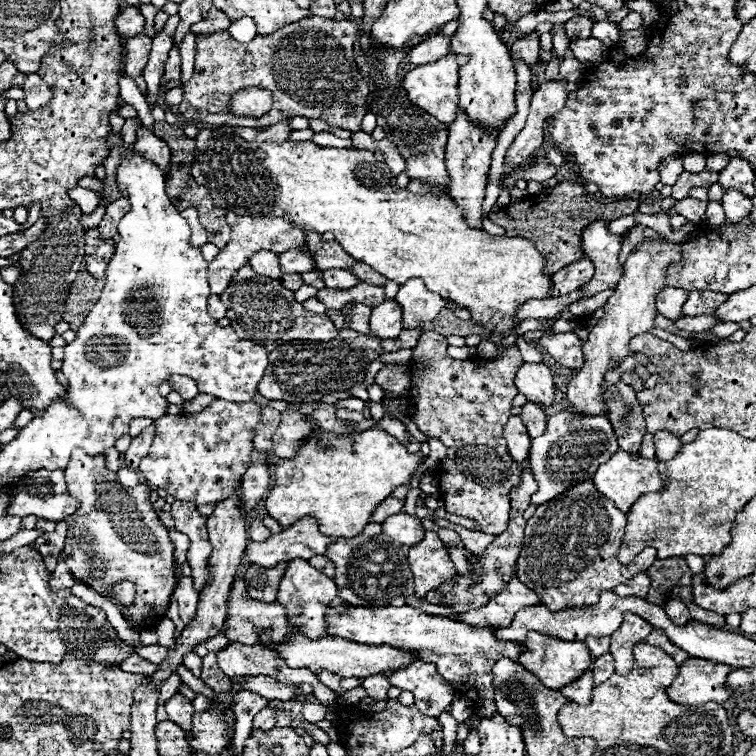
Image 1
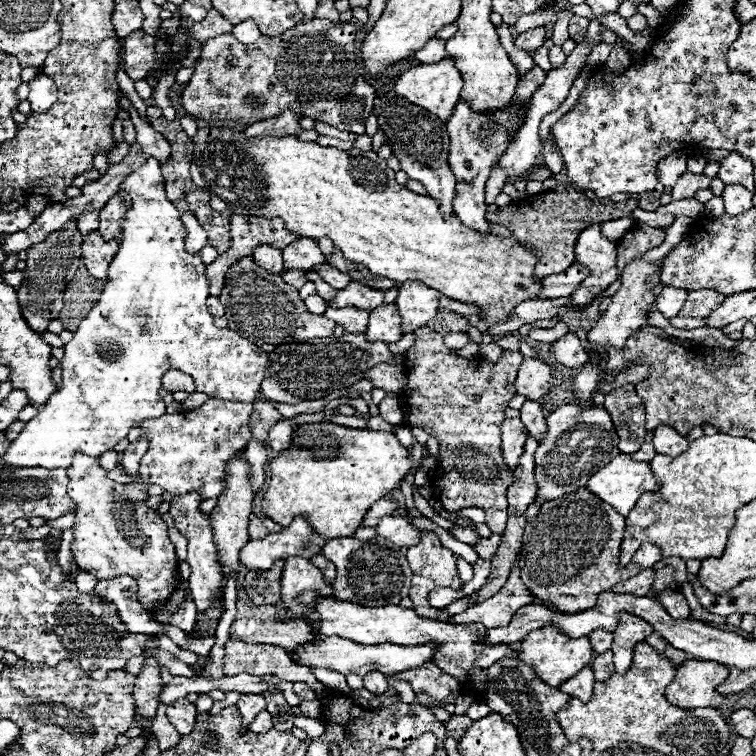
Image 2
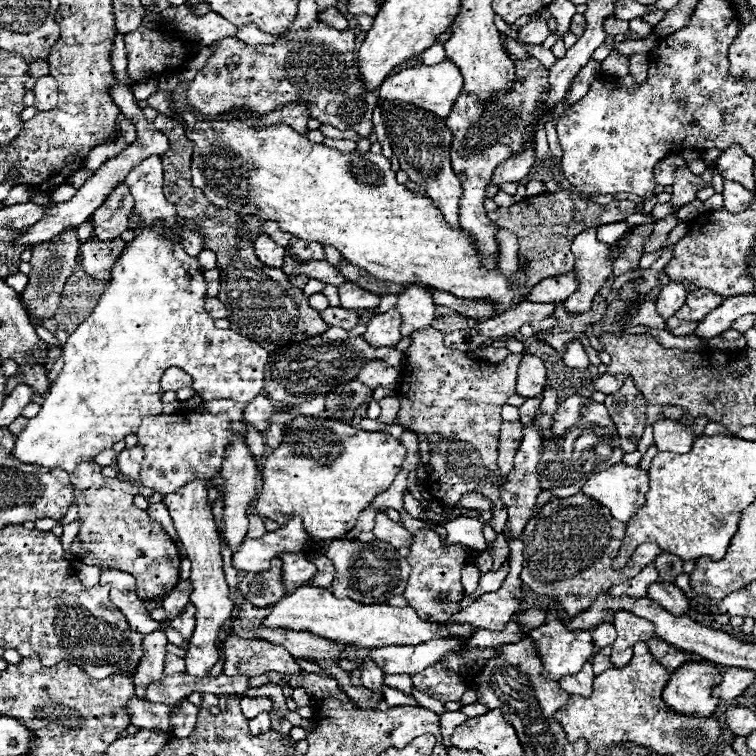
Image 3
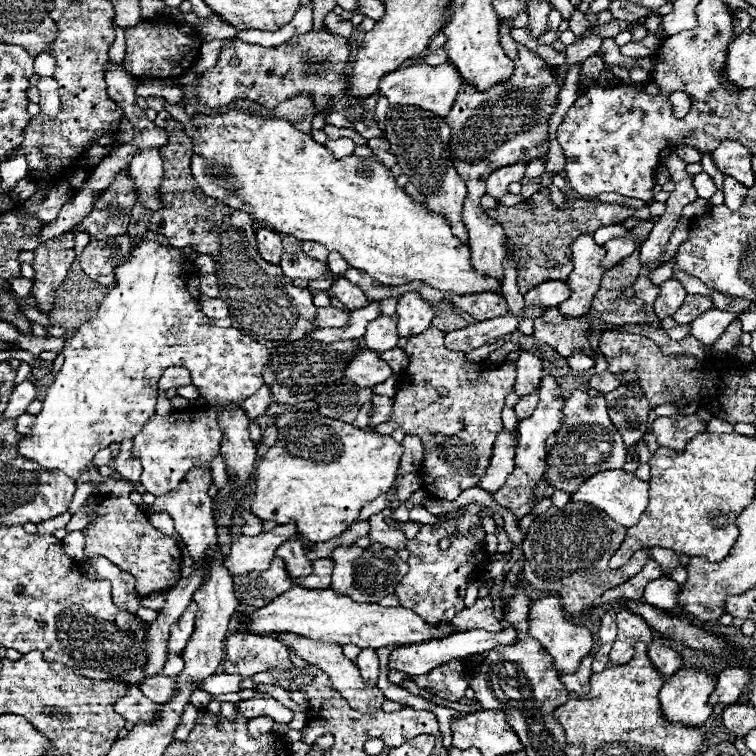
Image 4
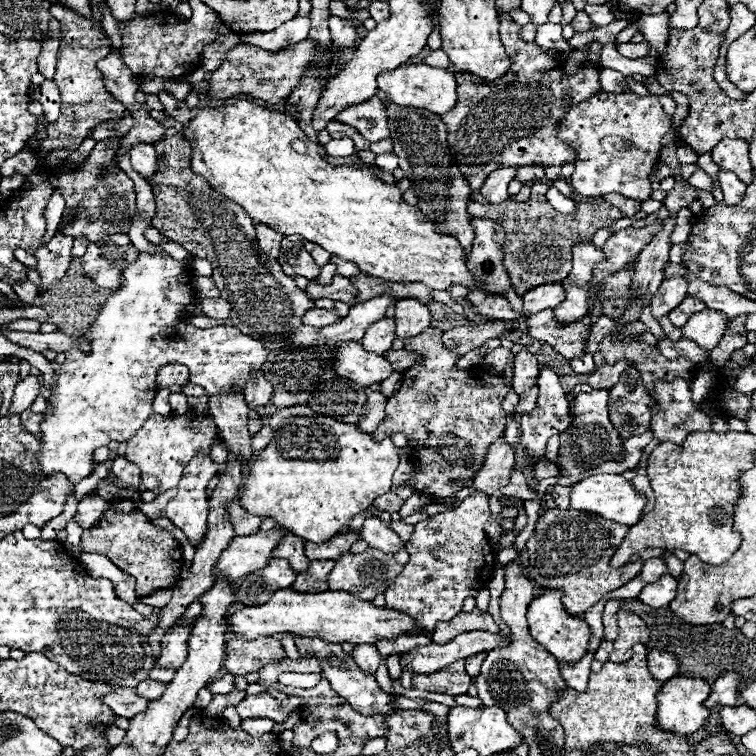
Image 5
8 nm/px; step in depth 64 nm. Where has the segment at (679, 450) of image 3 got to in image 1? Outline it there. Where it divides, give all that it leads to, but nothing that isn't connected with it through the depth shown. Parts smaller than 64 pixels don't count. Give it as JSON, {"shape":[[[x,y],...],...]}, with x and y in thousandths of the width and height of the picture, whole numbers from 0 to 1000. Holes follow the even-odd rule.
{"shape":[[[873,569],[865,574],[865,587],[868,587],[868,606],[873,606],[873,608],[892,606],[902,590],[899,579],[881,569]]]}

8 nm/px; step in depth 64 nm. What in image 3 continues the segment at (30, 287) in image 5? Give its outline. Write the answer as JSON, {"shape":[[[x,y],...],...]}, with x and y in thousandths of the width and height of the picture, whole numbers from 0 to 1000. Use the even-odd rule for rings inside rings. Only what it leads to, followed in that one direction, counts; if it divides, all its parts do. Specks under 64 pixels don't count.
{"shape":[[[24,360],[24,362],[16,362],[16,365],[8,368],[8,376],[26,389],[26,386],[32,386],[32,381],[37,378],[37,365],[32,365],[32,362],[26,362],[26,360]]]}

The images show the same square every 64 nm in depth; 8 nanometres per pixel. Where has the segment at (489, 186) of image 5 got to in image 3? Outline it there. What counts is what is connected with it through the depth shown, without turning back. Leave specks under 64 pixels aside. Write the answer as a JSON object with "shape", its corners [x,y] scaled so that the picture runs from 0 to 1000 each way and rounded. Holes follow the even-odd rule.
{"shape":[[[698,185],[698,201],[690,201],[688,206],[677,206],[677,212],[669,212],[656,222],[651,233],[651,243],[661,249],[667,241],[685,241],[701,230],[706,220],[706,185]]]}

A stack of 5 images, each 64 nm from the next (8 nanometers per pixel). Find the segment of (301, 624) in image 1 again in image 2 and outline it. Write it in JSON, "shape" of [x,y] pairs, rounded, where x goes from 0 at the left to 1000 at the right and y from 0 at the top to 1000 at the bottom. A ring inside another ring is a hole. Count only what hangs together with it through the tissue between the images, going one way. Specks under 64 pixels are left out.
{"shape":[[[384,735],[376,741],[376,757],[373,757],[373,796],[386,804],[386,810],[397,810],[397,817],[418,820],[418,810],[413,804],[402,804],[399,799],[392,799],[389,791],[394,783],[402,783],[407,778],[418,778],[423,788],[442,788],[439,775],[429,770],[426,757],[399,735]]]}

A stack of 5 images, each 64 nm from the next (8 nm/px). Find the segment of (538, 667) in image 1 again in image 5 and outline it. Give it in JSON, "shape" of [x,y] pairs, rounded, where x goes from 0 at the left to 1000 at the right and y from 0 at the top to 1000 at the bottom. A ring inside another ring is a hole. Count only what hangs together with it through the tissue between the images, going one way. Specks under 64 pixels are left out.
{"shape":[[[722,778],[712,791],[706,791],[698,802],[698,825],[701,825],[701,839],[712,852],[717,852],[730,868],[746,876],[762,876],[767,868],[775,865],[780,833],[772,817],[754,815],[746,802],[743,802],[743,780],[735,778]]]}

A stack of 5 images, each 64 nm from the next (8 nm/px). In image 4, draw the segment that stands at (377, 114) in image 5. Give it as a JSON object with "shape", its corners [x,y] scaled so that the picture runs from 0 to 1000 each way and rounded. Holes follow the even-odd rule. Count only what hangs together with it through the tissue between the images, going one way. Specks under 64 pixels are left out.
{"shape":[[[407,42],[392,53],[384,53],[381,58],[373,58],[370,63],[344,63],[341,58],[325,58],[310,50],[294,63],[288,85],[265,101],[259,111],[259,130],[275,143],[291,143],[320,130],[336,132],[349,143],[365,143],[370,135],[381,132],[381,127],[392,127],[392,122],[407,122],[415,127],[418,148],[423,148],[429,138],[437,138],[434,164],[466,169],[484,185],[503,183],[508,175],[495,156],[500,124],[492,124],[481,132],[460,127],[455,111],[460,90],[466,90],[460,74],[463,56],[450,53],[450,48],[439,48],[437,42]]]}

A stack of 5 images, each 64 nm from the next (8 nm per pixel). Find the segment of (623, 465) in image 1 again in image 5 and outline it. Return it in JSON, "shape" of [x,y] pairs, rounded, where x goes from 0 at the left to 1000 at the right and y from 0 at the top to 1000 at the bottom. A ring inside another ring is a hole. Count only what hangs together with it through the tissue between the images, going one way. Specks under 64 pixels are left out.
{"shape":[[[788,627],[788,630],[778,630],[772,635],[767,635],[754,653],[754,675],[767,675],[767,677],[783,677],[783,680],[794,680],[804,688],[812,688],[817,693],[841,693],[847,688],[847,677],[852,672],[854,661],[839,651],[836,640],[831,635],[825,635],[817,627]]]}

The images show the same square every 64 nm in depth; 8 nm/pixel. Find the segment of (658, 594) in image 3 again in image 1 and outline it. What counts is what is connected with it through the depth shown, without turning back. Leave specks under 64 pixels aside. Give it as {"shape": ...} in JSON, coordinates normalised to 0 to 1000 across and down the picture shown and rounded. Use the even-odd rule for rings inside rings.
{"shape":[[[899,791],[884,794],[881,802],[878,802],[878,807],[881,807],[881,812],[886,815],[886,820],[894,823],[894,825],[907,825],[907,823],[913,820],[910,804],[907,804],[907,799],[905,799]]]}

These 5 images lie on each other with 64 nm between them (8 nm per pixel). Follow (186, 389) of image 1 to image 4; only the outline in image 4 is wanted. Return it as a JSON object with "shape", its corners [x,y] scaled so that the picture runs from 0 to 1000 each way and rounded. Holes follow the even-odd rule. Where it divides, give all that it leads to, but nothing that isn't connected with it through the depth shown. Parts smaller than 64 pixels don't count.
{"shape":[[[225,484],[214,492],[212,503],[209,503],[209,513],[212,516],[225,516],[225,513],[238,513],[238,511],[246,511],[251,508],[251,492],[241,484]]]}

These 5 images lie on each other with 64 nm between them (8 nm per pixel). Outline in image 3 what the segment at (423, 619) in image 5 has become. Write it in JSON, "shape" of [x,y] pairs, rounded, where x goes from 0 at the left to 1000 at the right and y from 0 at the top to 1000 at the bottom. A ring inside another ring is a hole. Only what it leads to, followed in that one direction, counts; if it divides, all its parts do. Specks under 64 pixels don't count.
{"shape":[[[558,698],[542,722],[542,735],[537,738],[540,746],[545,749],[542,765],[534,778],[534,791],[542,804],[550,804],[553,815],[561,815],[561,820],[582,820],[593,823],[603,810],[608,810],[608,788],[611,788],[611,772],[608,772],[608,759],[614,746],[622,743],[622,733],[616,730],[614,720],[598,720],[598,722],[585,722],[582,706]],[[587,786],[587,794],[579,794],[579,788]]]}

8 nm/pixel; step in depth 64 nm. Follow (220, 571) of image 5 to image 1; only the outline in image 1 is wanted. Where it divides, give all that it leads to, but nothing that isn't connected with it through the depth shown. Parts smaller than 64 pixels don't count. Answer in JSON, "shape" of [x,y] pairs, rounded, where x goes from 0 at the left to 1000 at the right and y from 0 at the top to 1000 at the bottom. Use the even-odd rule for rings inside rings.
{"shape":[[[405,683],[349,717],[331,717],[325,722],[325,738],[336,749],[362,751],[368,743],[384,743],[389,738],[407,741],[429,733],[429,725],[439,720],[439,714],[442,712],[423,706],[415,685]]]}

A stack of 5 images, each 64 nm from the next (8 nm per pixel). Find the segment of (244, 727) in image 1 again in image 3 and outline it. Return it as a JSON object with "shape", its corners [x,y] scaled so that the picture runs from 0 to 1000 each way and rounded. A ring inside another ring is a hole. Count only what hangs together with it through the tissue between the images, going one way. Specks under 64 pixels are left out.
{"shape":[[[349,921],[347,923],[320,923],[317,934],[320,934],[320,942],[325,950],[341,947],[344,942],[360,942],[360,926],[349,923]]]}

